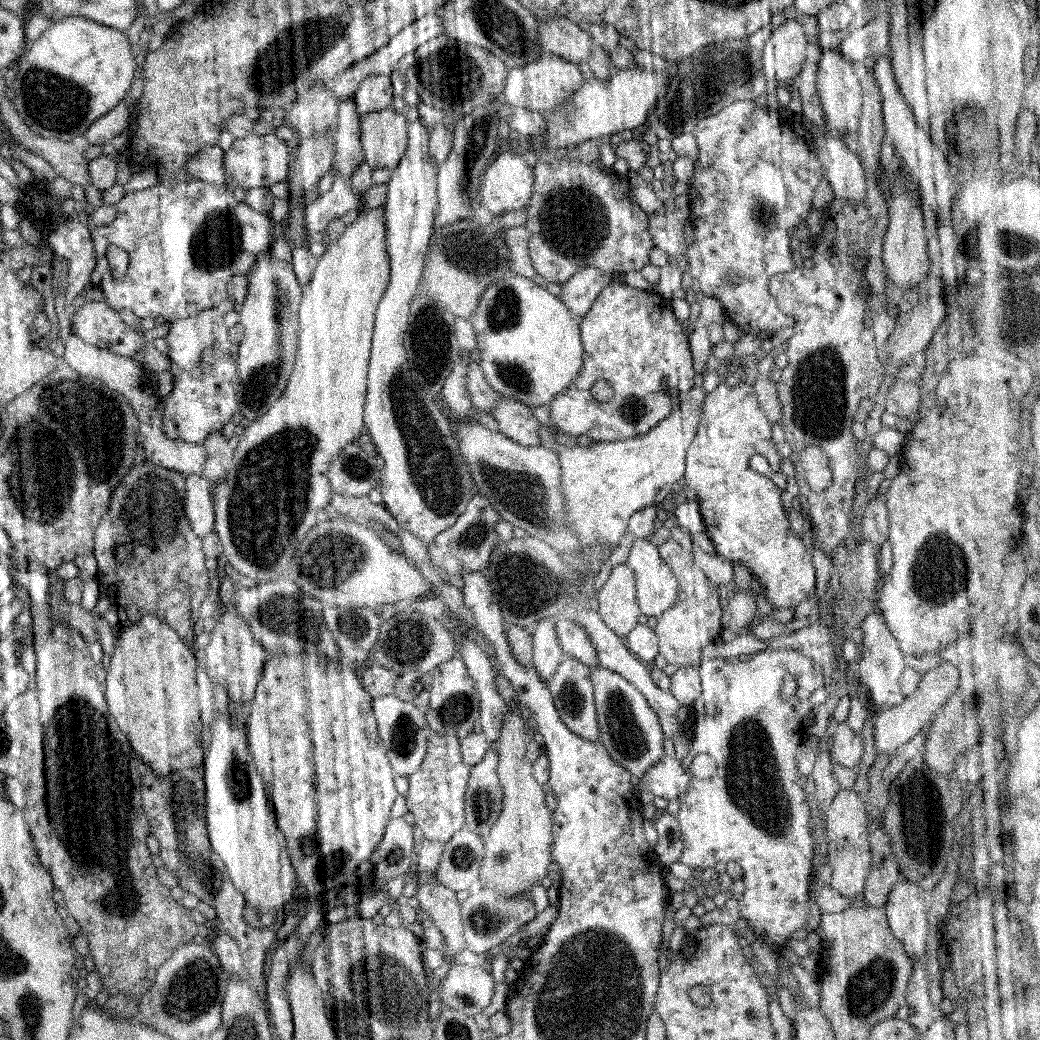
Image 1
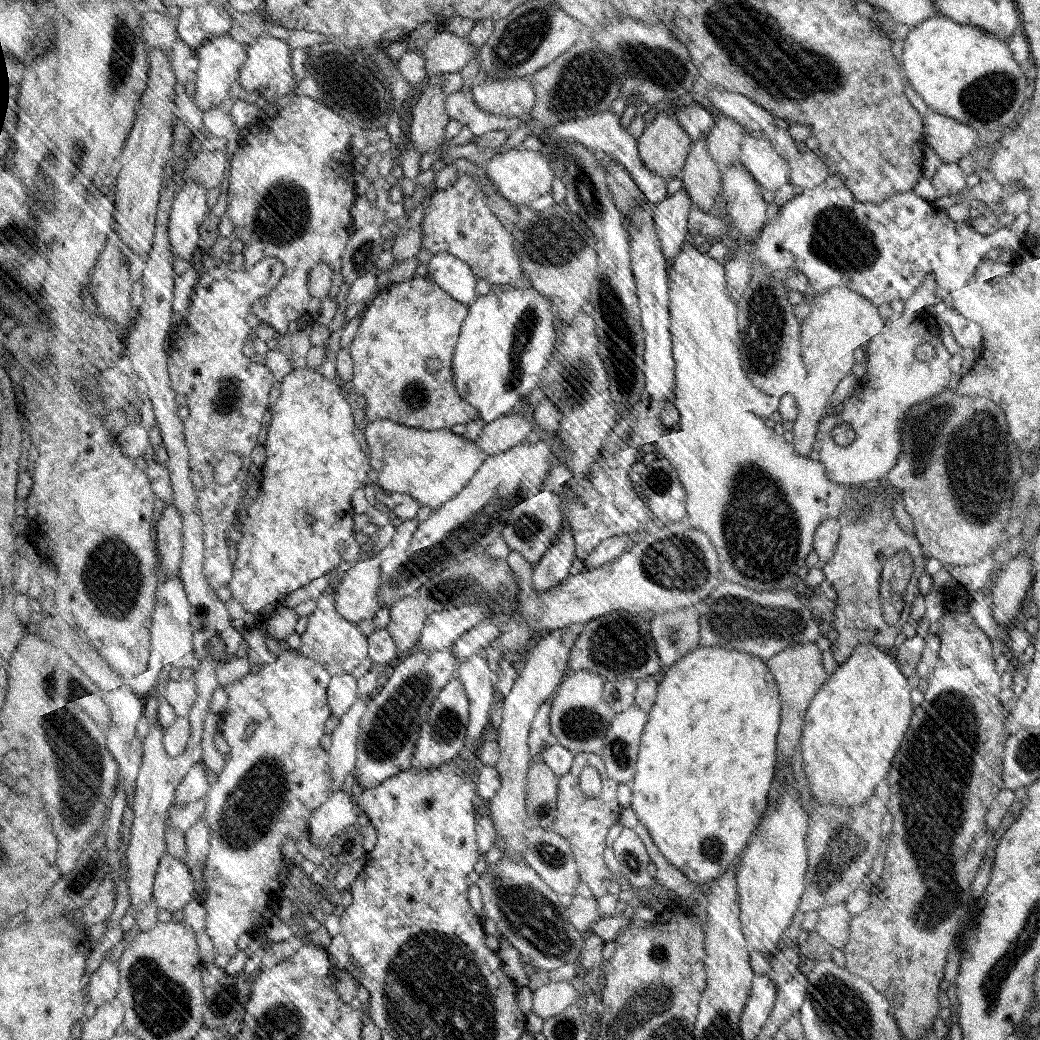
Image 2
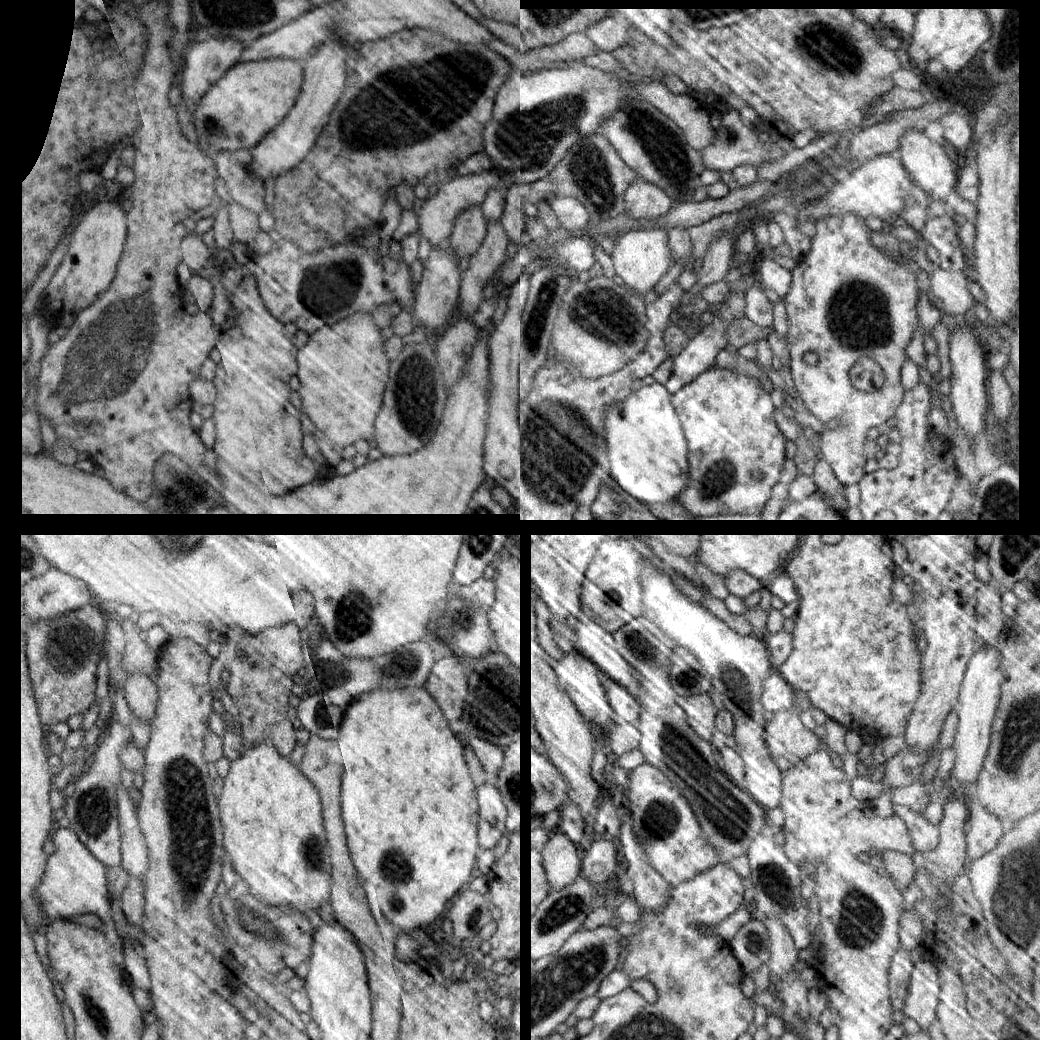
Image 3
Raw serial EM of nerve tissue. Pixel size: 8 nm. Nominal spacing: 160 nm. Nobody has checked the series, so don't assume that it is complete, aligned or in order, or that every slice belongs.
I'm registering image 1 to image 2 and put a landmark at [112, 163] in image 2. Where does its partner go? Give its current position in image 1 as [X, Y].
[940, 169]

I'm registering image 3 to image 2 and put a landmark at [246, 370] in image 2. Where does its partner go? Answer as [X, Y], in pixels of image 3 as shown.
[882, 475]

